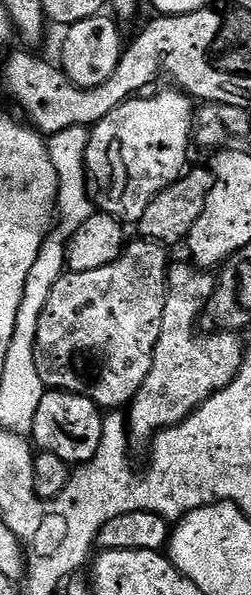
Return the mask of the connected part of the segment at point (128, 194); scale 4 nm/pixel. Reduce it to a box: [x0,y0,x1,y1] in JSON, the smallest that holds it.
[84,87,194,223]

